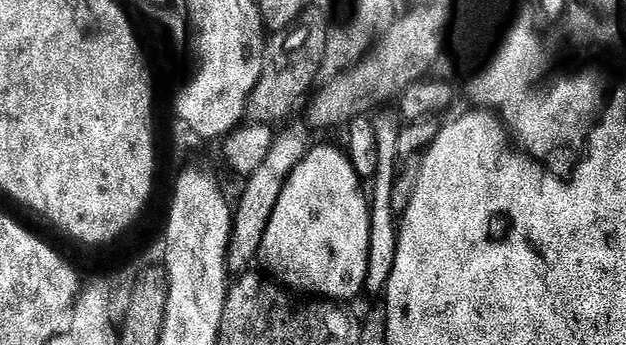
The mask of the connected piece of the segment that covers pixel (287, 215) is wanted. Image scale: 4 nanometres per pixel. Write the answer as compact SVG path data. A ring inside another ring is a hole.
M312 145L306 156L301 159L289 176L285 188L281 192L281 198L277 200L277 208L273 208L273 216L265 228L265 240L261 240L261 248L257 255L258 261L267 265L266 273L272 279L278 280L284 287L295 292L302 292L307 296L318 296L324 300L334 300L340 304L350 303L350 298L355 298L364 293L369 272L369 228L371 227L371 207L368 195L365 193L364 183L357 176L353 164L348 160L346 153L335 146Z

